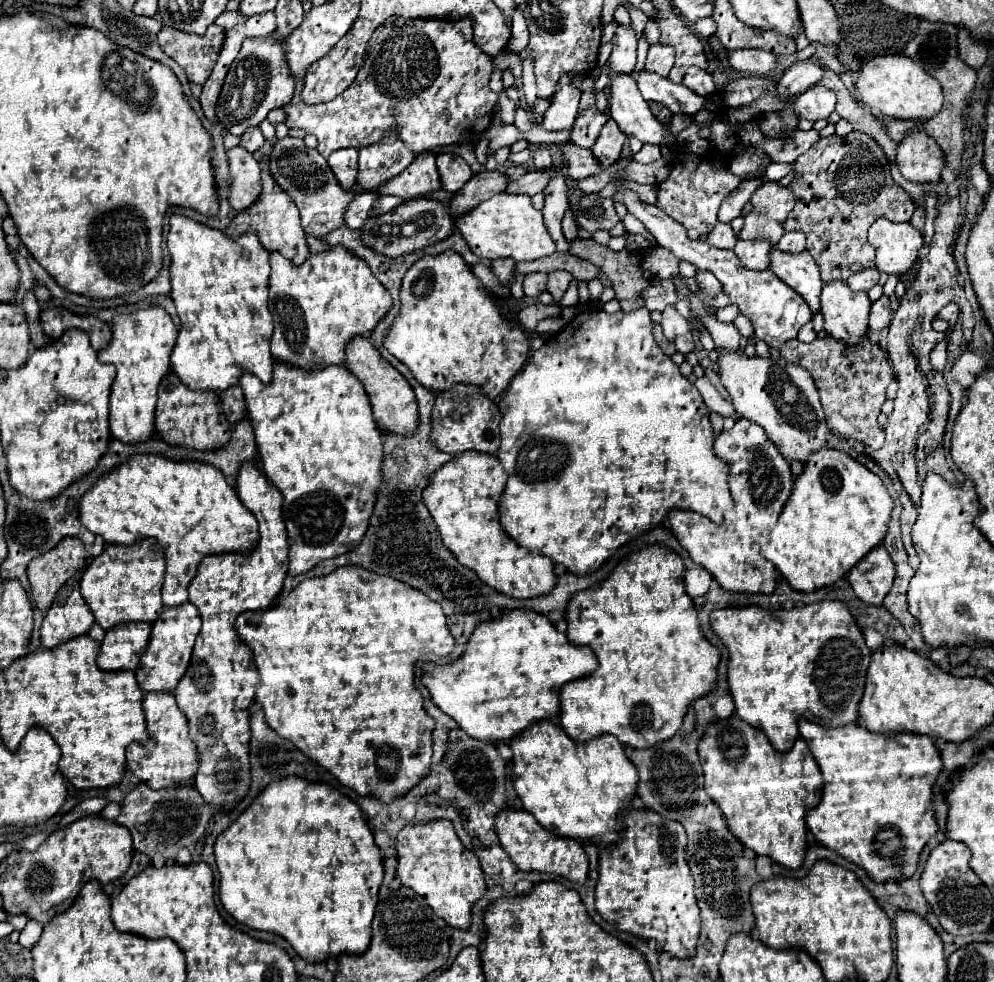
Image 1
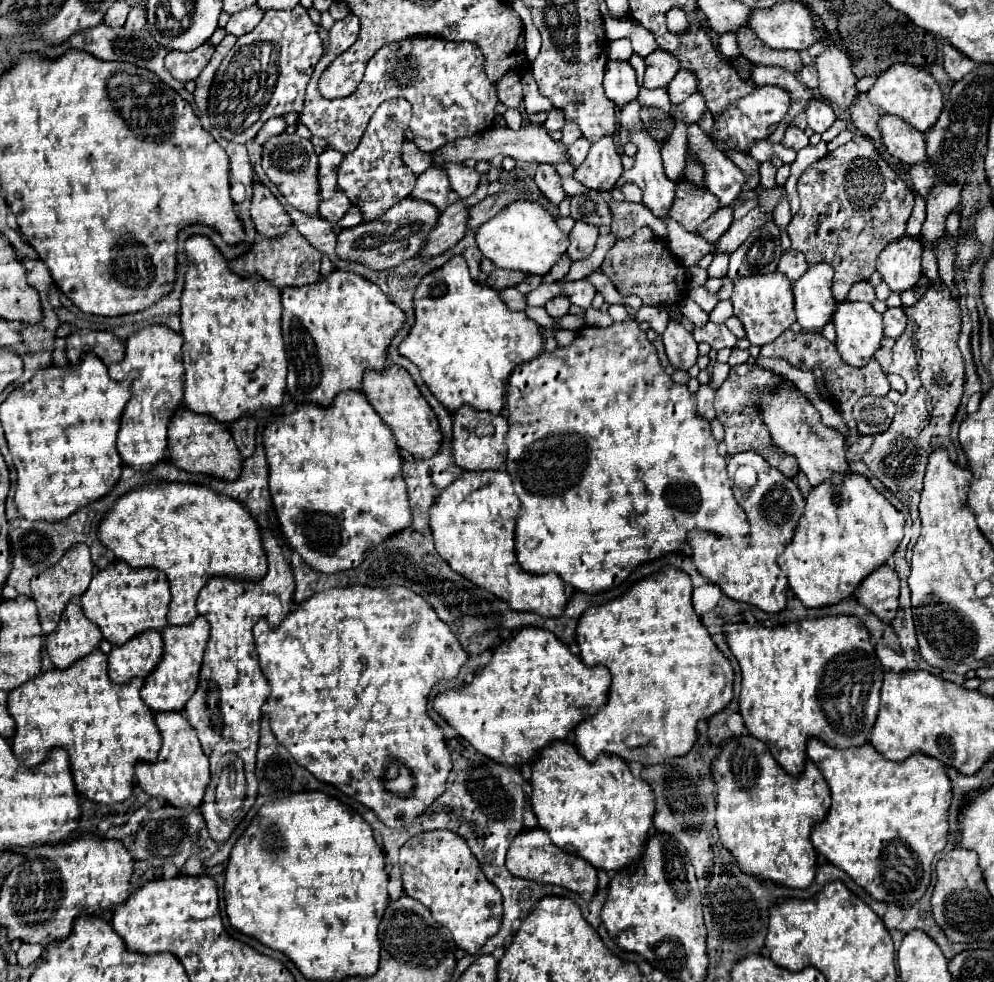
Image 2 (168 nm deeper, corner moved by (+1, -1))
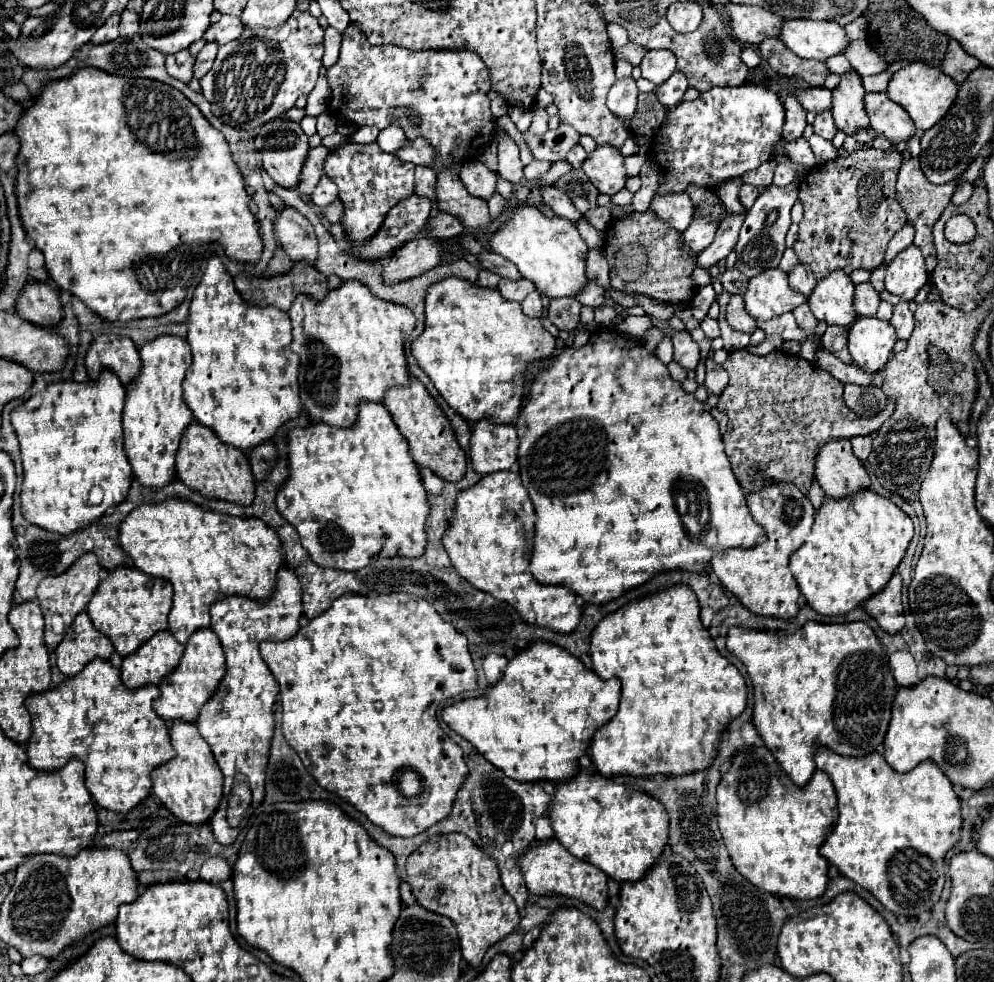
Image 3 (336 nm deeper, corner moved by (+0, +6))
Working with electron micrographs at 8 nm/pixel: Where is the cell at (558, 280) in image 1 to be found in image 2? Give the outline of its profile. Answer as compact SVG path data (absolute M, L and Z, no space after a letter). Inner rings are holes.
M553 298L545 304L545 310L549 312L551 318L563 318L569 312L569 306L571 302L567 302L565 298Z

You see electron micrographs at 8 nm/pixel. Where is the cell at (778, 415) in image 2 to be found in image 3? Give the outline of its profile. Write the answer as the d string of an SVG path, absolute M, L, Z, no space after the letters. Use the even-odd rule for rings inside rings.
M830 439L820 445L814 459L816 481L828 497L842 499L858 489L870 487L868 473L852 453L848 439Z

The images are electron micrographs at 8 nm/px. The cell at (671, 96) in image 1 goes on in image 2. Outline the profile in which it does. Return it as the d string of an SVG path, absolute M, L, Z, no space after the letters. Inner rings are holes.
M697 124L689 126L689 148L697 152L697 156L705 164L705 186L711 194L723 202L723 206L733 204L733 200L745 188L745 174L719 150L711 150L707 146L707 138L703 138L703 130Z

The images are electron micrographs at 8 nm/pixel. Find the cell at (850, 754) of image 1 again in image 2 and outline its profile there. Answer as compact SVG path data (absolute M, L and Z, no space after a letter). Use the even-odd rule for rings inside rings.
M817 738L807 742L807 756L815 766L819 766L833 798L827 818L815 824L811 832L813 848L831 864L847 872L875 900L895 904L899 908L911 908L923 898L931 882L931 864L935 854L947 844L947 812L953 794L951 780L943 764L935 762L935 758L927 758L925 754L913 754L907 762L887 762L871 744L851 750L835 750Z

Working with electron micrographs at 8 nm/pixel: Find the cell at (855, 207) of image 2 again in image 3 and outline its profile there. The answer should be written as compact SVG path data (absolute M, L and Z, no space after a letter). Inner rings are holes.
M860 149L846 159L834 159L810 169L798 183L800 201L804 203L804 217L798 223L798 239L794 243L794 253L802 263L808 263L816 279L828 275L834 269L842 269L848 275L854 269L876 269L884 265L884 255L890 239L906 225L906 215L900 203L896 203L896 177L902 165L900 151L880 151L880 149Z

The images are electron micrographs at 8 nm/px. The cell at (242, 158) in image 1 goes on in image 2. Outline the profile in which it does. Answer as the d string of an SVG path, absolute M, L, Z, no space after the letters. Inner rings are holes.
M255 184L253 202L251 202L251 218L257 226L257 232L263 238L279 238L289 232L293 226L291 216L277 202L277 198L263 186Z

